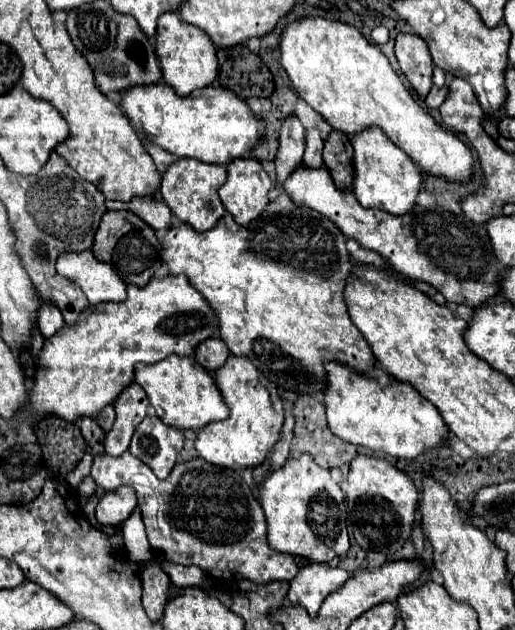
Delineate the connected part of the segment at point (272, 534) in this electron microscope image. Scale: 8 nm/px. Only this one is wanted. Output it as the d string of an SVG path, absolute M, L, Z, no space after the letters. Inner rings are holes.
M302 453L298 459L290 457L284 467L272 471L258 485L258 495L266 515L268 543L276 551L316 563L328 563L348 553L350 541L346 531L344 493L330 477L330 471L320 467L312 455Z

